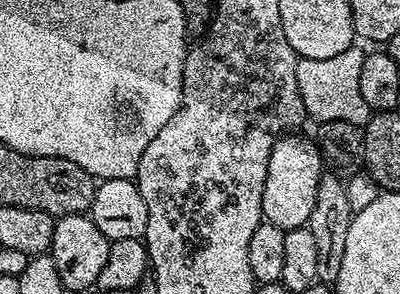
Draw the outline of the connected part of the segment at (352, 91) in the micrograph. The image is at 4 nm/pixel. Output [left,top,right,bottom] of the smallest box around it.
[295,45,373,125]

